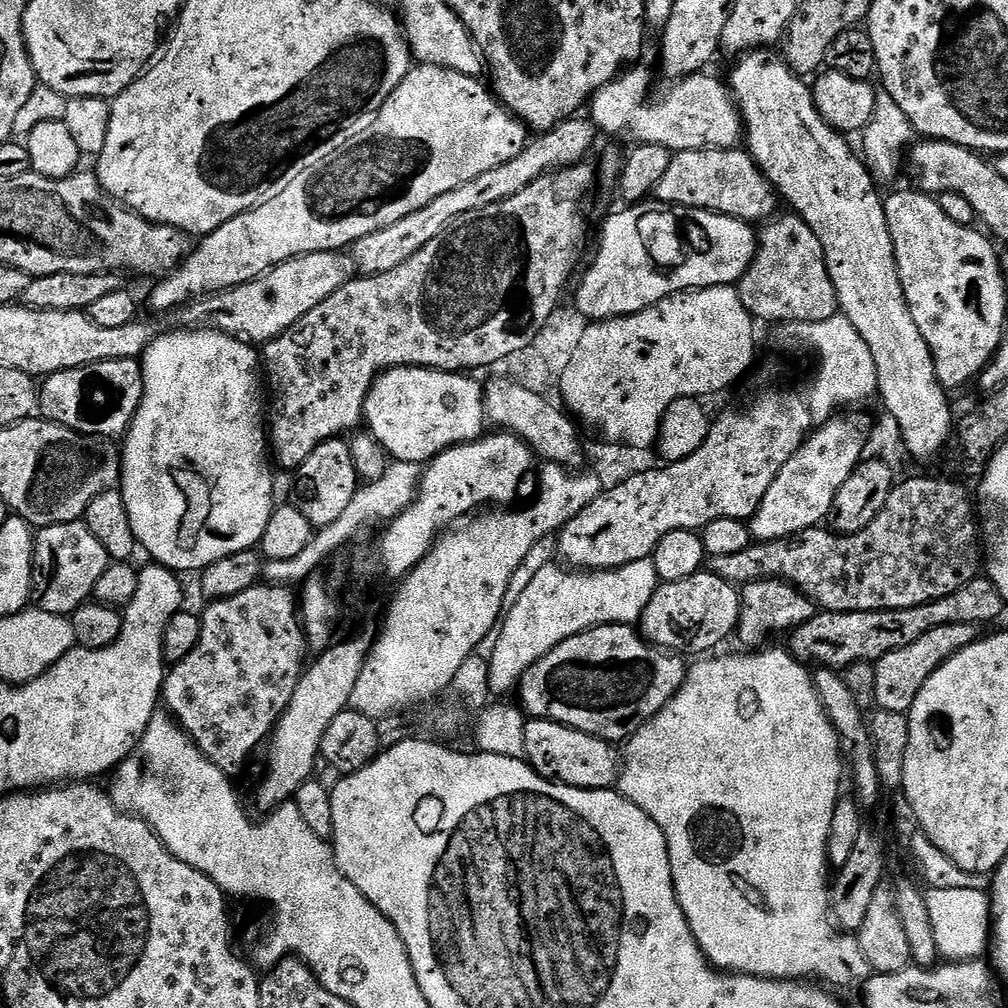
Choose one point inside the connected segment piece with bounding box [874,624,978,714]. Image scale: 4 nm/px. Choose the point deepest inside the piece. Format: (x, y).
(899, 675)

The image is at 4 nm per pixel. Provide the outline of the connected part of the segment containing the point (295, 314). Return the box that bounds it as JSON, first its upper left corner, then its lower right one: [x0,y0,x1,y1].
[178,251,350,346]

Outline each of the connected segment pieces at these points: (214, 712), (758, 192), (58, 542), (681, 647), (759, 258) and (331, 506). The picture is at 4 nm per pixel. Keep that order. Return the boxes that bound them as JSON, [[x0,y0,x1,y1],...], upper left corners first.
[[162,582,310,778],[654,147,778,222],[32,522,110,617],[638,570,740,654],[738,215,840,322],[294,438,358,530]]

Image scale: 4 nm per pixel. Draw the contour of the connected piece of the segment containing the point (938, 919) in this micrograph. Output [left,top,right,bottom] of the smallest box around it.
[924,888,992,962]

